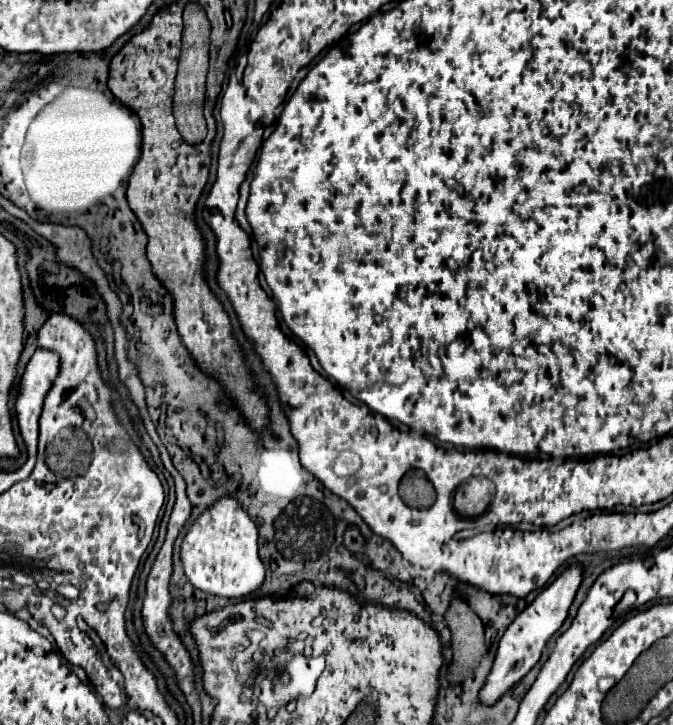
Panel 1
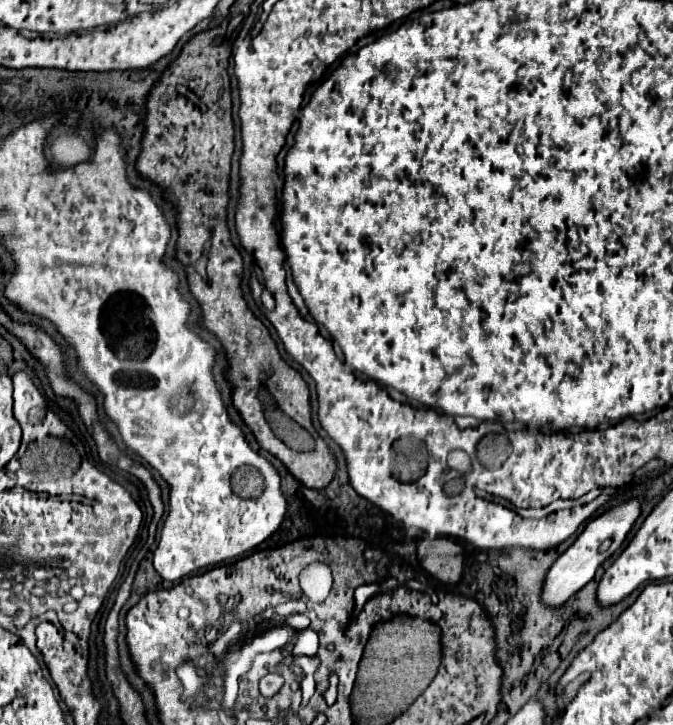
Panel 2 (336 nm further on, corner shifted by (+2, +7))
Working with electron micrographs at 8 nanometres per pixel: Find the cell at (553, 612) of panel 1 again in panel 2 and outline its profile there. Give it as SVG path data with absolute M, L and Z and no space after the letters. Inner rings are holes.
M632 499L624 505L618 505L606 513L602 513L600 517L592 519L584 531L578 535L578 539L554 561L554 565L550 567L550 571L546 573L546 581L542 583L542 595L540 601L546 607L558 609L562 607L572 595L576 595L586 583L590 583L594 579L596 569L624 543L628 531L632 529L634 521L640 515L640 501Z

